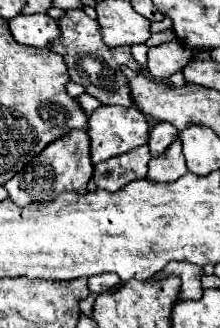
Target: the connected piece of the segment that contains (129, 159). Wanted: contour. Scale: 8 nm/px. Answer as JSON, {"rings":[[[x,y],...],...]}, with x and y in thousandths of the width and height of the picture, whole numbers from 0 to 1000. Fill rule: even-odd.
{"rings":[[[641,442],[595,466],[468,491],[468,497],[432,503],[432,534],[423,534],[432,564],[450,576],[523,588],[550,570],[568,570],[577,558],[595,558],[614,546],[650,546],[668,534],[677,485],[686,485],[677,448]]]}

